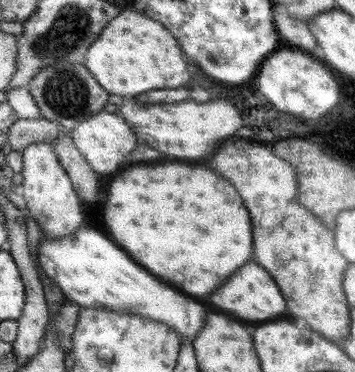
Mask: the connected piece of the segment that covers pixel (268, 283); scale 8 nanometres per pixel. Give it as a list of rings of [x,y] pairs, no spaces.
[[[255,263],[243,265],[239,271],[235,271],[227,283],[209,297],[209,303],[221,311],[227,311],[233,317],[245,319],[245,321],[267,321],[273,319],[285,311],[285,301],[273,283],[273,279]]]

